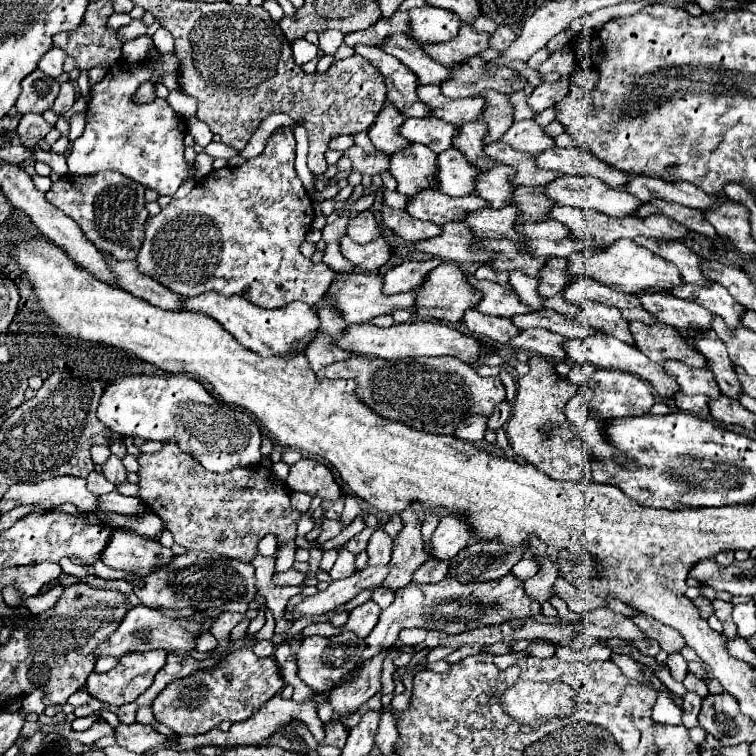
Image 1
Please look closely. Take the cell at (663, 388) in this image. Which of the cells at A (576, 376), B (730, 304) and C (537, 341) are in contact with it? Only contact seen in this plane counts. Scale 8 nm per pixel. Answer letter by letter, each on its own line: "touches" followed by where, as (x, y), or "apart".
A: touches (588, 363)
B: apart
C: touches (563, 348)

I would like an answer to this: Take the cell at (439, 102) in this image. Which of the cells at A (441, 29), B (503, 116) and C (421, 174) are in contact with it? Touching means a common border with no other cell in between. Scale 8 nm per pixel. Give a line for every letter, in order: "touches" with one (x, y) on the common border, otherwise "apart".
A: apart
B: touches (484, 105)
C: apart

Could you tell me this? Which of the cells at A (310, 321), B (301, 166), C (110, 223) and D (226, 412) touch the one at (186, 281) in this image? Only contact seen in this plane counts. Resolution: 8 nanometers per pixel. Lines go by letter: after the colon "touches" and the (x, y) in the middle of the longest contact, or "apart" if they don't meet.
A: touches (249, 300)
B: touches (295, 169)
C: touches (143, 237)
D: apart

